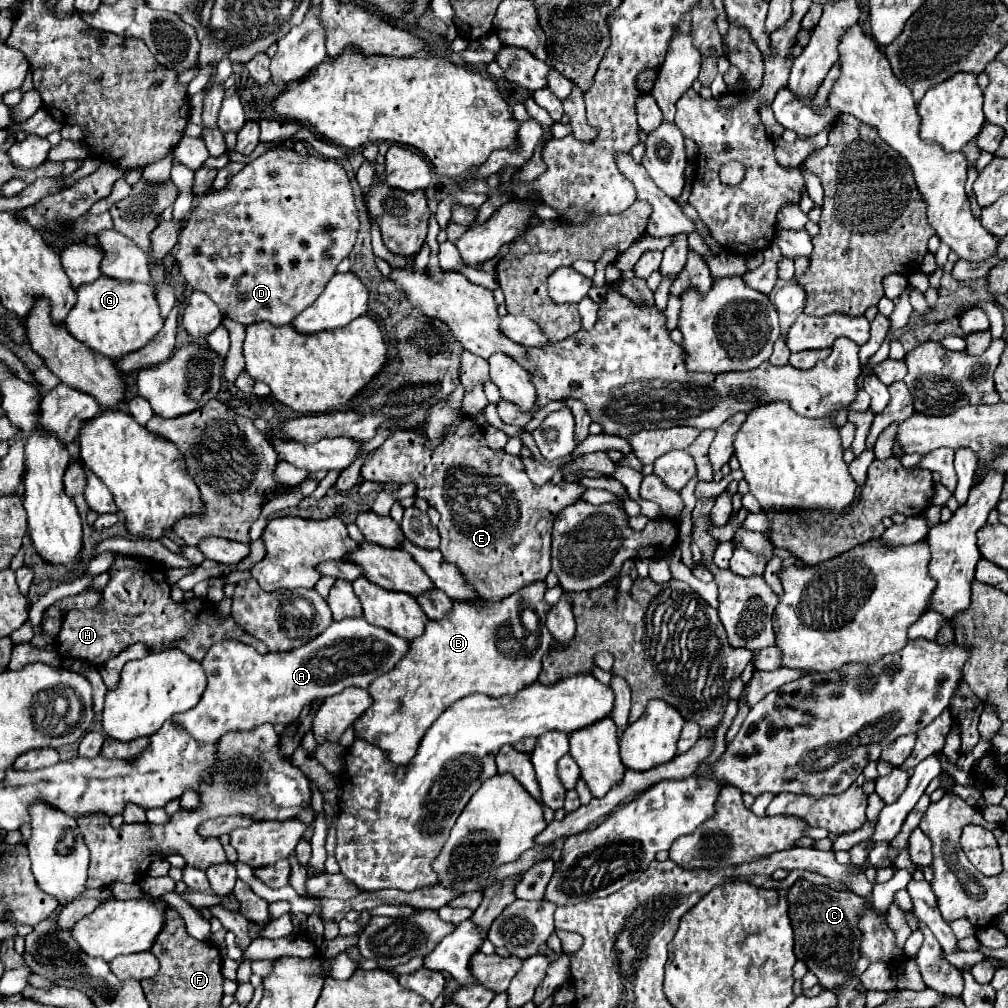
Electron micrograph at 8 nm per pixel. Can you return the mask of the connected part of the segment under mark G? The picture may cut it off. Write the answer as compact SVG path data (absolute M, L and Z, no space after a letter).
M100 276L98 280L76 290L76 304L66 316L64 324L70 334L82 340L86 346L116 360L142 348L152 336L160 332L164 320L160 318L158 302L150 284L134 284Z

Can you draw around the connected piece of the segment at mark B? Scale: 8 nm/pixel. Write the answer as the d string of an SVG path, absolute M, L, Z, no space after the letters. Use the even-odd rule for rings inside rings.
M538 582L538 584L528 584L526 588L522 588L522 592L516 592L514 596L506 596L506 600L500 602L490 602L480 598L476 602L454 600L450 616L446 616L446 620L428 620L426 632L420 638L410 640L410 652L406 652L406 660L402 660L402 664L398 664L394 672L386 672L386 676L378 676L378 680L370 684L368 692L372 694L374 702L354 722L356 738L362 738L386 750L394 764L408 764L416 754L418 742L424 736L426 728L454 700L476 692L492 698L514 696L518 690L536 682L538 674L542 672L542 660L544 656L548 656L548 652L552 652L554 646L554 636L546 628L546 614L550 606L544 600L544 592L546 592L546 582ZM524 608L534 610L540 618L540 626L536 634L528 632L520 622L520 612Z

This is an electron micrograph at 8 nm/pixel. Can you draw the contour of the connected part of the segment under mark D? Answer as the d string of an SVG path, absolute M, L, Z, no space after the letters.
M274 148L274 150L268 150L266 154L258 156L250 164L246 164L238 174L234 174L230 178L230 184L224 190L210 190L204 196L200 196L196 208L188 216L186 228L180 232L178 244L174 248L174 256L176 256L178 272L184 276L186 284L192 290L206 292L218 304L218 308L222 310L224 316L228 316L232 312L232 320L240 322L240 324L254 324L254 322L266 320L266 322L272 322L274 326L284 326L284 324L290 324L304 308L308 308L318 298L322 288L330 282L330 278L336 274L336 266L350 254L350 250L354 246L358 226L360 226L360 222L358 222L356 206L354 206L352 188L350 188L346 170L336 160L328 160L328 158L314 156L314 154L300 156L288 148Z

